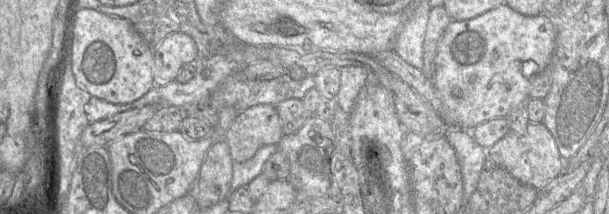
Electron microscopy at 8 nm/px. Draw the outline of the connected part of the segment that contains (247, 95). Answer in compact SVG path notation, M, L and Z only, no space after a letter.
M214 55L209 58L196 60L196 75L187 83L172 81L165 86L154 85L145 95L138 100L127 104L113 104L97 97L91 97L85 105L85 112L89 123L94 123L110 118L118 113L147 105L158 107L186 107L190 104L209 104L214 109L220 110L227 106L237 110L245 110L259 104L277 105L287 99L303 99L308 90L315 86L314 75L307 75L301 80L292 79L285 73L271 80L247 80L239 71L241 65L223 55Z

